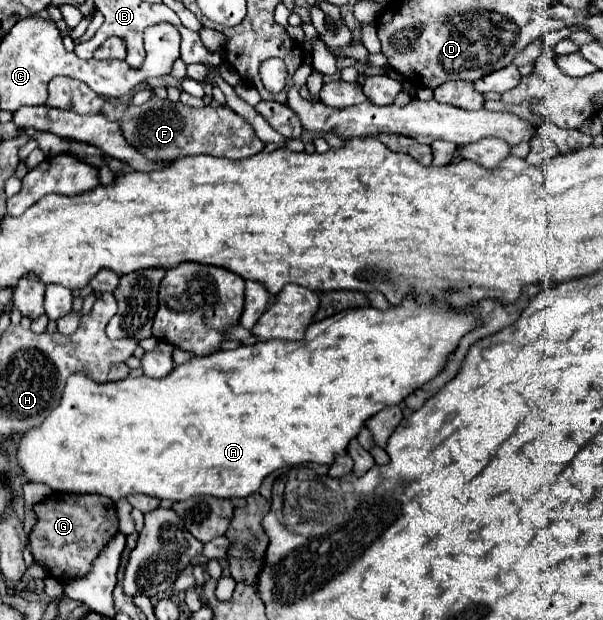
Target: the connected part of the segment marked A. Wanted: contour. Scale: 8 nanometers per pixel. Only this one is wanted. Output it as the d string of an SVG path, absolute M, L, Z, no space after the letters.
M406 299L398 307L390 307L386 311L374 309L374 307L358 307L348 309L342 313L336 313L334 317L328 317L324 321L312 322L304 339L300 341L262 341L254 345L240 345L230 351L218 351L206 357L192 357L190 361L176 365L164 379L152 379L146 375L140 377L126 377L122 381L106 381L96 383L92 377L84 373L72 373L66 381L60 405L48 415L40 427L28 429L16 447L16 463L22 469L22 475L28 483L44 483L52 491L62 493L96 493L110 497L112 501L120 501L128 495L152 495L158 499L170 499L170 501L184 501L192 495L212 495L220 499L230 497L248 497L250 493L258 491L262 479L270 475L272 471L280 467L300 465L300 463L324 463L330 465L336 455L346 453L346 447L352 437L358 435L360 427L366 423L368 417L376 415L388 405L398 405L402 399L406 399L412 391L428 383L432 377L436 377L444 369L444 361L452 353L452 349L458 347L458 341L464 333L472 331L476 325L476 319L472 315L462 315L444 307L434 305L418 305L414 299Z

